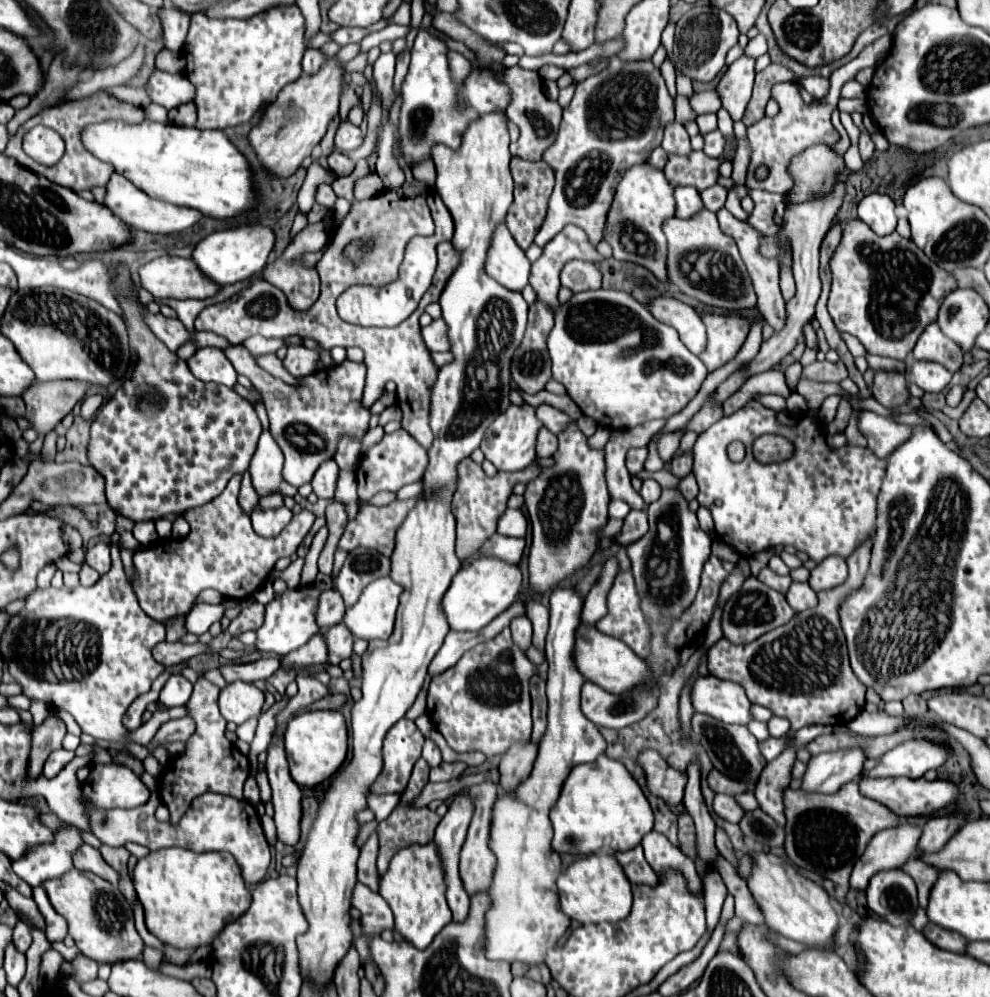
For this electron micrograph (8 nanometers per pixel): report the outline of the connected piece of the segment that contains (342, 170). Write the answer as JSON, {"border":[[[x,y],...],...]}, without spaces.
{"border":[[[332,152],[330,156],[328,156],[328,164],[330,164],[330,168],[336,172],[336,174],[340,174],[340,178],[342,176],[350,176],[352,172],[354,172],[354,166],[356,166],[356,162],[354,160],[350,160],[346,154],[342,154],[342,152]]]}

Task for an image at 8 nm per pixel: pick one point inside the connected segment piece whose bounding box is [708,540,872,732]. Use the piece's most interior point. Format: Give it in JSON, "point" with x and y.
{"point":[801,671]}

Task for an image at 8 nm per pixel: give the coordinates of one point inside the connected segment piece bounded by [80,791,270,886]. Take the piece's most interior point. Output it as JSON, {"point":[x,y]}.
{"point":[213,822]}

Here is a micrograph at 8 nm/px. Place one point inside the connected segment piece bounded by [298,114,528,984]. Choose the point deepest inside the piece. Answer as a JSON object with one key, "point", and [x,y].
{"point":[486,323]}

